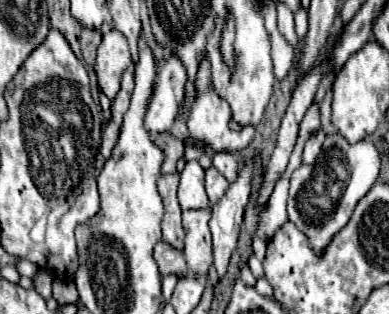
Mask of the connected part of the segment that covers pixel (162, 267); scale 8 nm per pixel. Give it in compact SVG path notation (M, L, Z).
M158 242L156 248L154 248L154 260L158 264L160 276L168 276L168 274L184 276L184 274L188 274L188 266L186 266L184 254L180 250L172 248L170 244Z

